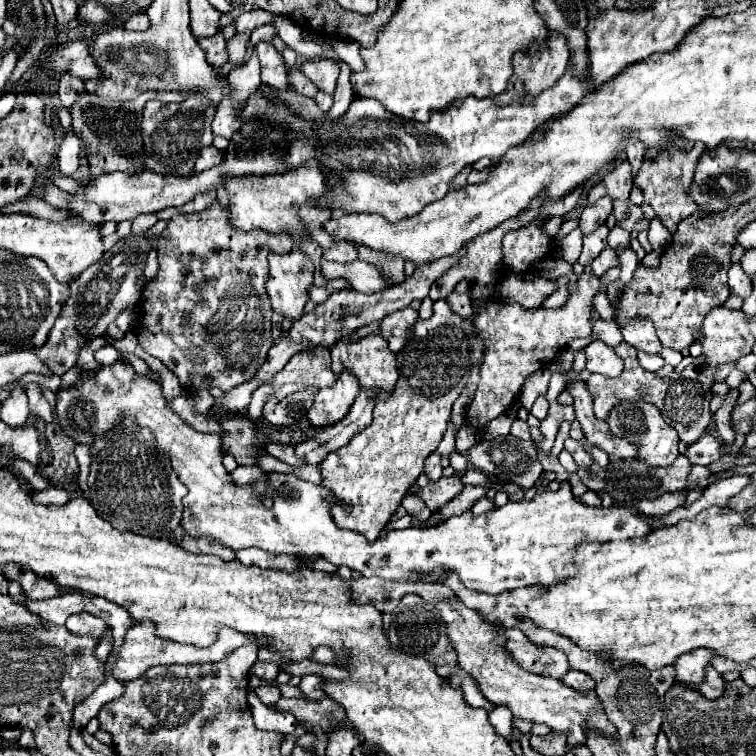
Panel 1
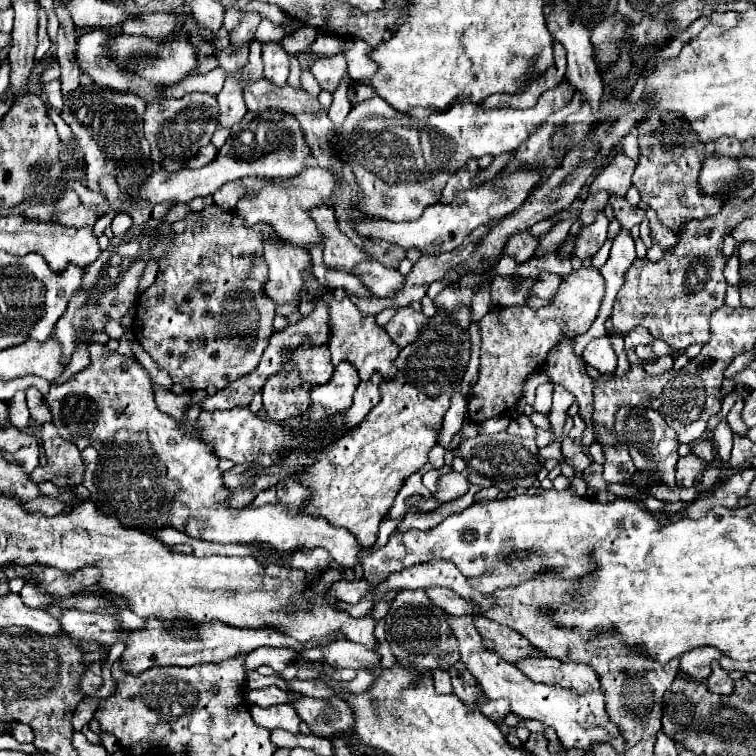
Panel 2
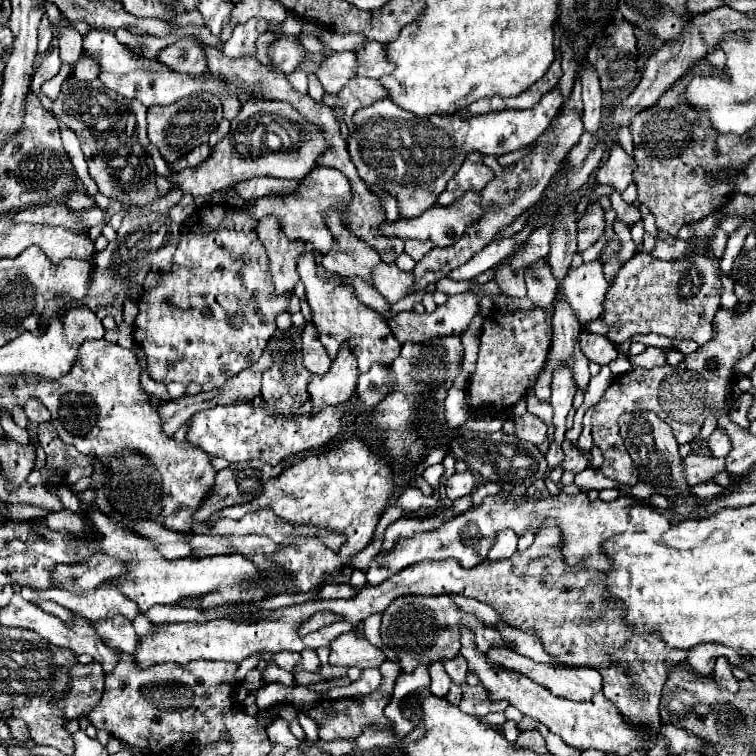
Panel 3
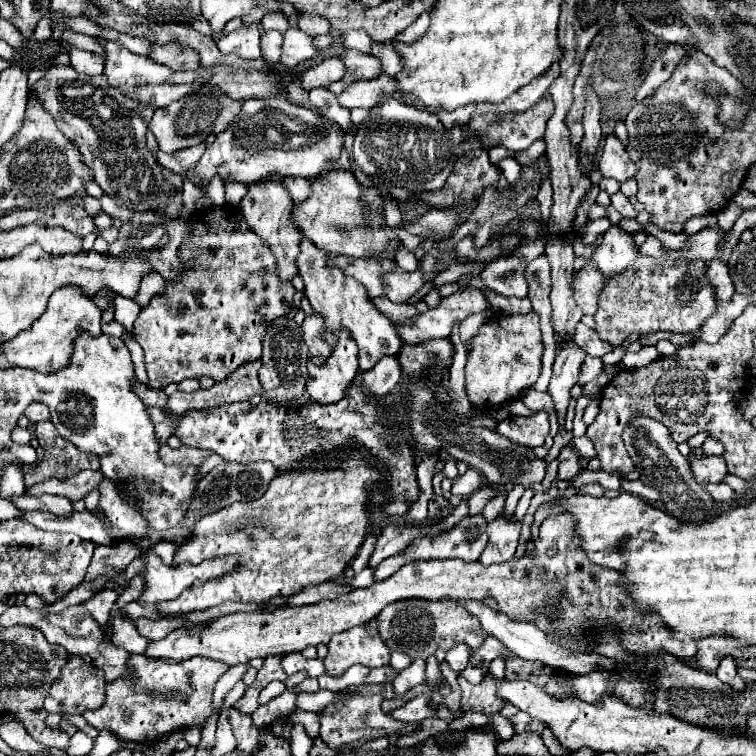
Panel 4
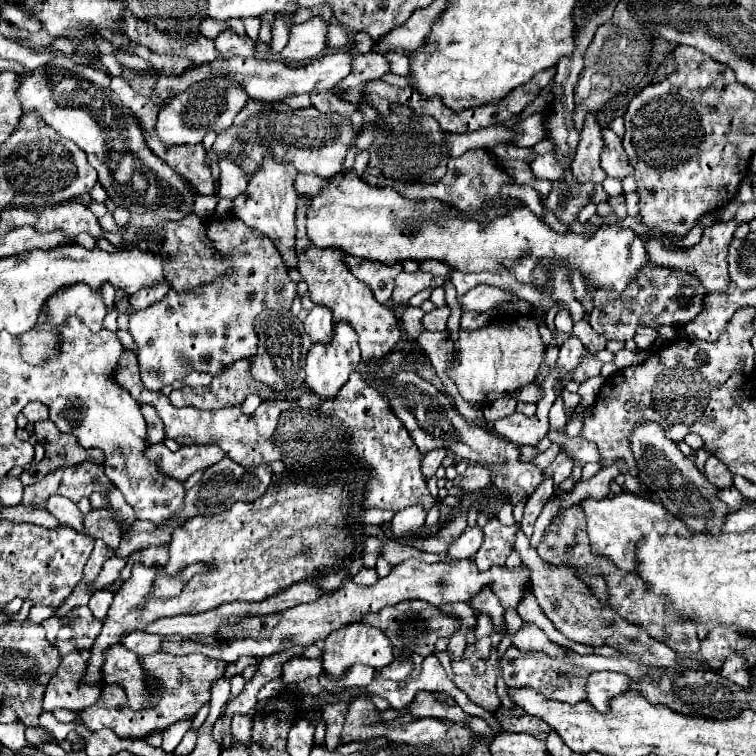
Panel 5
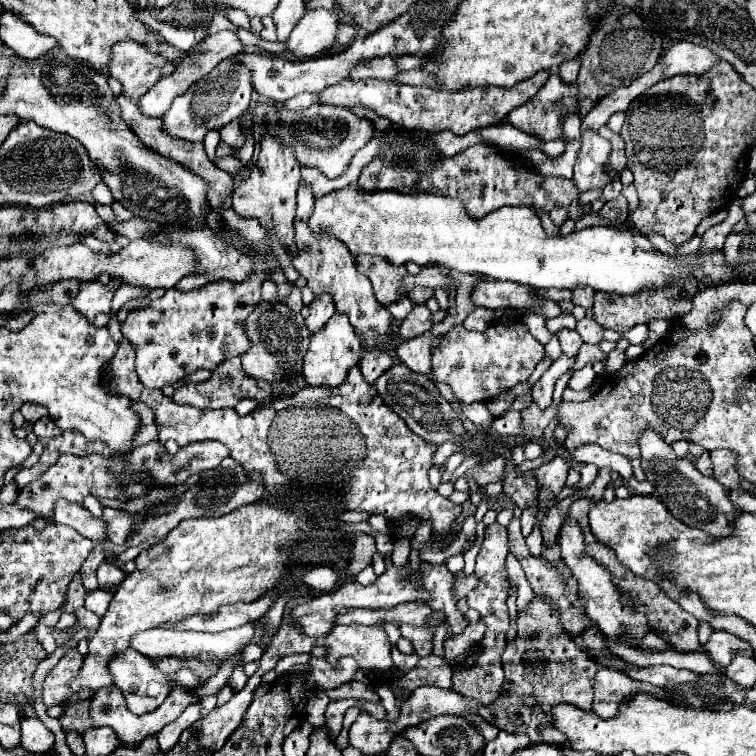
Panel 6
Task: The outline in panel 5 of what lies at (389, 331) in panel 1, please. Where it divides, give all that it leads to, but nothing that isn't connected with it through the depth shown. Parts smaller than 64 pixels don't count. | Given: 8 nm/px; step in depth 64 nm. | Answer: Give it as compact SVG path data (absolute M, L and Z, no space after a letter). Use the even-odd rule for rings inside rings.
M478 284L472 290L468 290L464 296L458 296L458 306L462 312L486 312L496 308L504 300L512 300L514 294L504 292L494 286ZM444 304L442 308L434 308L432 312L424 314L422 326L424 326L424 330L428 330L428 332L444 332L444 330L446 330L448 316L450 316L450 306Z

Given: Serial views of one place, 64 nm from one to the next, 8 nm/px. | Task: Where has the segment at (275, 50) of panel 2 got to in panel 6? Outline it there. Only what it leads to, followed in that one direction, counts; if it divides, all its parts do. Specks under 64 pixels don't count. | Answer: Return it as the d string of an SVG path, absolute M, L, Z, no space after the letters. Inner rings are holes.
M322 8L310 10L294 26L286 42L286 50L296 60L306 60L310 56L322 54L332 48L336 28L338 28L336 12L328 12Z

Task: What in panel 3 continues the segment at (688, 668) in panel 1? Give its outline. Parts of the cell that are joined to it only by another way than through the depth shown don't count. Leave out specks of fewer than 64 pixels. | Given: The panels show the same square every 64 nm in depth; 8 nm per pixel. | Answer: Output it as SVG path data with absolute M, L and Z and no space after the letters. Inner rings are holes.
M698 644L696 648L692 648L686 656L686 664L700 676L710 676L712 674L712 668L714 668L714 662L720 658L720 656L726 656L730 662L734 664L752 664L754 660L740 660L730 648L724 648L720 644Z

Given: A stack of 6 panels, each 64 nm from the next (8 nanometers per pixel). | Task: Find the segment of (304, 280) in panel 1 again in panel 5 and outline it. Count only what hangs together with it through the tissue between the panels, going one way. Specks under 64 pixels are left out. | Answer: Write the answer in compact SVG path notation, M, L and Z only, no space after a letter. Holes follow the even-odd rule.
M268 156L268 160L264 160L264 168L258 172L258 176L252 176L246 192L234 200L234 208L232 208L234 214L244 224L248 224L250 228L258 230L260 234L272 240L272 244L282 256L282 264L286 272L296 270L298 266L296 244L294 244L294 234L296 234L294 218L296 218L296 204L298 204L298 194L294 190L296 174L298 172L294 168L288 168L288 164L276 164L276 158Z

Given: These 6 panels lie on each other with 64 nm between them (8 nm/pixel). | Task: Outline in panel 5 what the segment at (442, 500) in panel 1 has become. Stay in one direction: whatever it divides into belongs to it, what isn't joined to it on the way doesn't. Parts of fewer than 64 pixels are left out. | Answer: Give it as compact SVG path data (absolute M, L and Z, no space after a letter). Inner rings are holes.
M470 464L464 474L456 476L454 486L462 488L464 492L478 492L490 484L488 480L488 470L486 468L476 468L476 464Z

